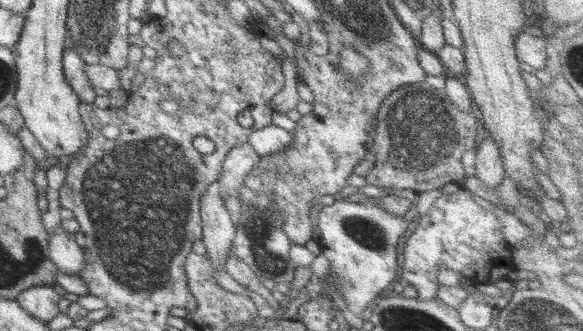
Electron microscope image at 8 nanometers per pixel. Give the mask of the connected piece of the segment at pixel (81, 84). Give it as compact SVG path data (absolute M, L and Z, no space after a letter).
M70 48L63 51L61 62L63 76L66 78L67 84L70 84L72 93L78 97L80 103L92 105L96 93L85 74L87 63L75 52L75 49Z

